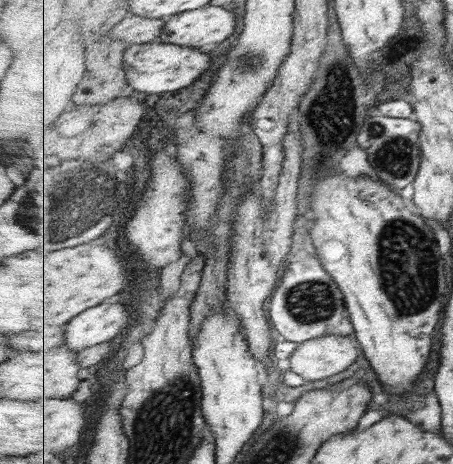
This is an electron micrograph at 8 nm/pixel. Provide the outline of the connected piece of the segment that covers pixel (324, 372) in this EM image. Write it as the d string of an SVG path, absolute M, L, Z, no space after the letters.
M327 335L298 345L289 360L289 369L301 376L305 382L323 380L339 372L345 372L361 354L364 355L363 347L355 346L353 336Z

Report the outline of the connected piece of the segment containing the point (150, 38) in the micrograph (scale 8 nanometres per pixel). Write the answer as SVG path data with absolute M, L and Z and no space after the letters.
M129 14L110 30L110 36L124 40L126 44L143 44L155 41L163 34L171 17L151 18Z

